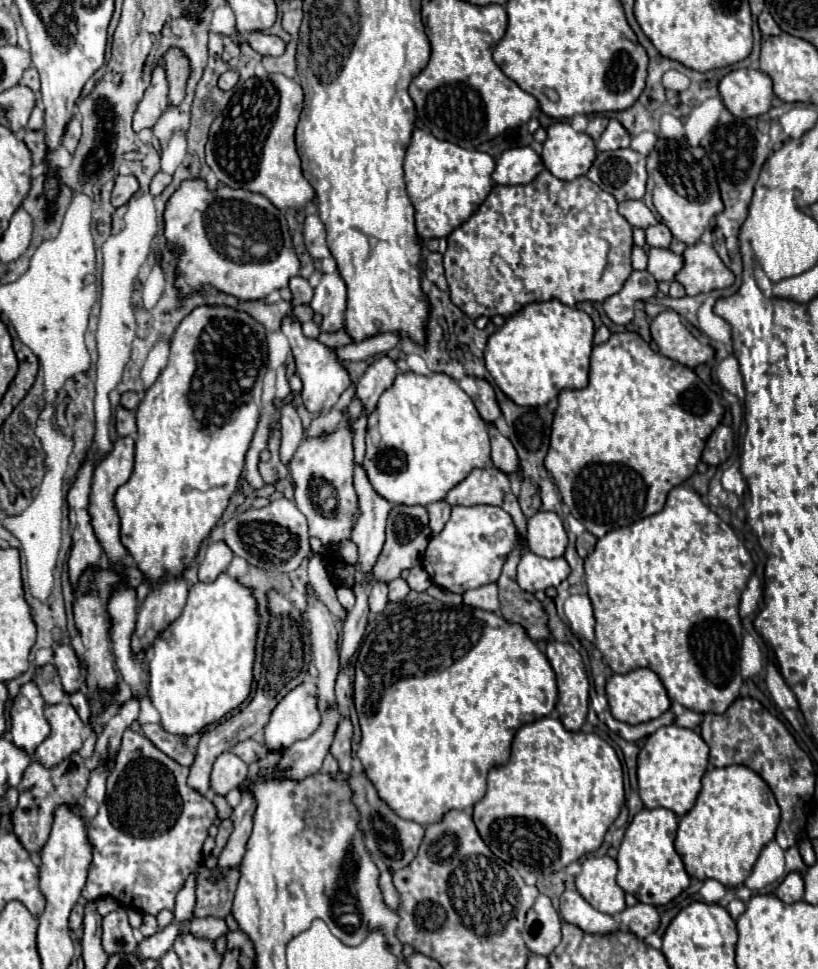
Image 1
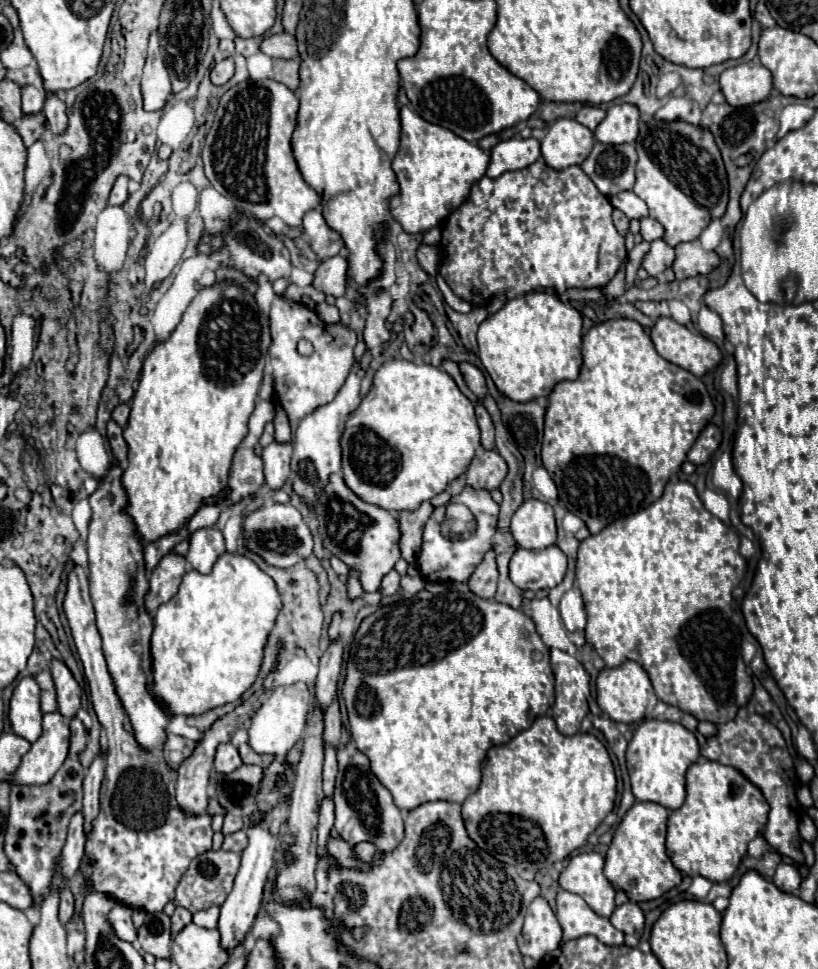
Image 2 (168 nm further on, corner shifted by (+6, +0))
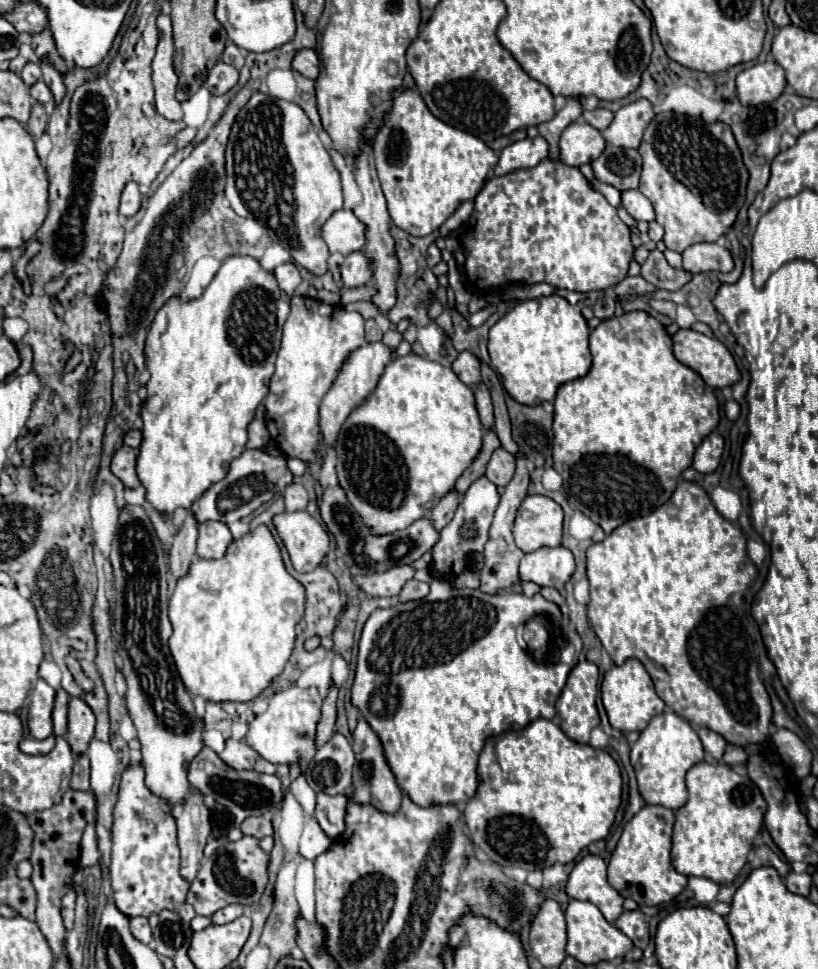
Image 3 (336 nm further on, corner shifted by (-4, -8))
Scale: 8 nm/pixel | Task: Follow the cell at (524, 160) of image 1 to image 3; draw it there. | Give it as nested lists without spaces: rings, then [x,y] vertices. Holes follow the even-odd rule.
[[[536,136],[534,140],[526,138],[520,142],[514,142],[506,146],[500,154],[500,160],[494,168],[496,176],[506,176],[514,170],[526,170],[538,166],[544,158],[548,158],[548,142],[542,136]]]

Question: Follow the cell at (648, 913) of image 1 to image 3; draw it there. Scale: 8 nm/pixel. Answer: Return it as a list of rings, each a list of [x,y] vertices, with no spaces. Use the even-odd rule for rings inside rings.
[[[632,910],[632,912],[624,912],[616,922],[616,928],[622,930],[638,948],[646,948],[650,942],[650,934],[648,934],[648,922],[646,916],[640,910]]]

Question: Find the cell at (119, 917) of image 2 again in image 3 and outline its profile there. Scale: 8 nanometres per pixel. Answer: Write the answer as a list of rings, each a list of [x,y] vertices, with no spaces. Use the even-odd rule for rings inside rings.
[[[130,918],[130,930],[144,944],[148,944],[152,940],[152,932],[150,932],[150,926],[148,926],[148,918]]]

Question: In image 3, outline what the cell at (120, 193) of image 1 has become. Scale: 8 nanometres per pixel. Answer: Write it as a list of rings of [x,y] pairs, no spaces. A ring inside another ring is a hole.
[[[128,182],[124,192],[122,192],[122,200],[120,200],[120,214],[134,216],[140,210],[140,202],[142,202],[142,194],[138,190],[138,184]]]

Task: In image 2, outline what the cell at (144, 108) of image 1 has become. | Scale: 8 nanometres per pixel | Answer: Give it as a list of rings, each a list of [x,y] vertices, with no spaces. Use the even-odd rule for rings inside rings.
[[[158,32],[150,34],[150,44],[148,44],[148,56],[144,64],[144,74],[142,74],[142,96],[144,96],[144,108],[148,112],[162,110],[172,94],[170,88],[170,76],[162,60],[160,52],[160,38]]]

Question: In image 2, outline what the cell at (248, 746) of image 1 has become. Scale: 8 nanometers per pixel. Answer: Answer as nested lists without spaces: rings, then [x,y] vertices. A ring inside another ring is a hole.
[[[242,744],[238,750],[240,750],[240,756],[242,756],[244,764],[258,764],[258,766],[262,764],[262,756],[256,754],[248,744]]]

